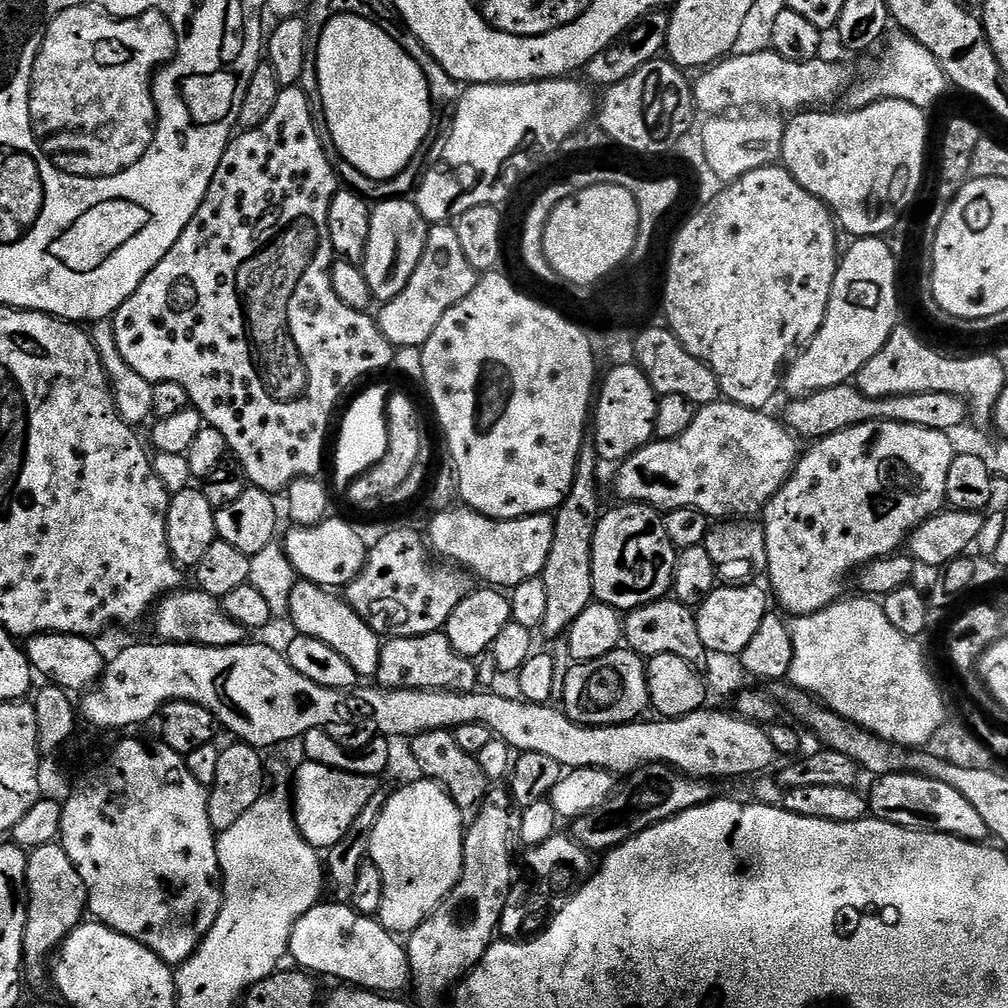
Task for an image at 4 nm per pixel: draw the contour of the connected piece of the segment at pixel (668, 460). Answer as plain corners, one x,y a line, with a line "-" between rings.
717,402
703,405
697,411
694,422
690,422
690,430
686,430
686,434
682,434
678,438
670,438
669,440
656,440
653,443
647,444
645,448
639,448
633,456
627,456
625,460
619,461
618,468
620,468
620,473
616,476
616,488
620,491
619,499
624,502
643,502
650,504
657,510
696,508
702,514
709,516
709,518
752,518
755,517
752,516
755,512
756,515
763,513
772,495
788,480
789,474
795,468
797,460
802,455
801,441
793,433
789,432
787,427
777,417
776,421
774,417
767,416
768,414
764,410
747,408
741,404
733,404
731,402

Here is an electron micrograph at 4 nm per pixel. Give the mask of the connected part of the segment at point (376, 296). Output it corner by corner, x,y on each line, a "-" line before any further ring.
411,199
381,200
373,207
370,218
370,234
366,242
366,254
362,261
366,286
370,286
373,301
393,300
398,298
398,294
402,294
406,282
410,282
411,275
418,267
418,262
422,262
422,250
426,250
429,227
430,221
420,213
418,206

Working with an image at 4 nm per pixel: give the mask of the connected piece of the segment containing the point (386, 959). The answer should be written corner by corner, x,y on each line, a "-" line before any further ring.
321,902
311,908
298,922
292,931
292,937
288,943
291,959
296,959
301,969
309,974
320,976
333,976
348,986
355,986
361,990
378,992
381,994
400,994
410,984
408,971
408,953
405,945
400,944
393,933
387,932
380,924
379,919
364,916
356,911
348,902

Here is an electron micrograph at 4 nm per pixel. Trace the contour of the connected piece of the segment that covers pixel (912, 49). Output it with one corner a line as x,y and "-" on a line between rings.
897,31
895,35
889,35
883,45
885,48
884,57
880,60
880,72
874,73
869,80
857,79
848,88
846,99
848,98
849,109
865,108
880,100
901,100
928,110
931,109
931,104
936,104
943,98
944,91
949,91
948,79
944,77
942,66
938,66
934,54
930,54
926,46
922,46
907,32

